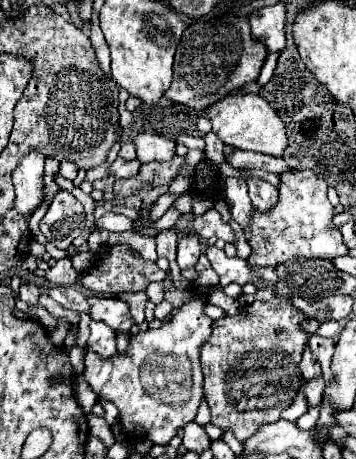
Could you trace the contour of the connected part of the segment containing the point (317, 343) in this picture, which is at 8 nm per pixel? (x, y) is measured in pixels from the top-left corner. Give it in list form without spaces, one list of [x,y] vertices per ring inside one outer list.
[[[311,334],[309,336],[309,348],[311,348],[311,354],[315,356],[315,360],[321,364],[321,370],[323,370],[323,378],[329,380],[329,362],[331,362],[331,356],[333,356],[333,350],[335,350],[335,340],[331,338],[321,338],[317,334]]]

